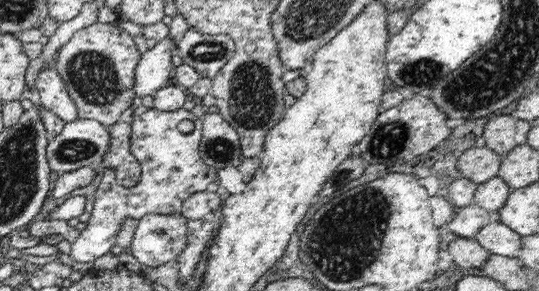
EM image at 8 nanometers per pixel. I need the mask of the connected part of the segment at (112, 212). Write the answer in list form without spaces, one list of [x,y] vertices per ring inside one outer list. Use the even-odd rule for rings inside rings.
[[[153,107],[140,116],[133,117],[130,126],[130,153],[140,164],[140,181],[134,186],[120,185],[116,183],[114,171],[106,171],[98,178],[96,186],[89,191],[94,197],[89,219],[85,228],[79,232],[78,238],[72,243],[70,256],[76,262],[94,262],[96,258],[108,254],[116,244],[116,237],[126,218],[130,217],[139,221],[144,215],[180,215],[182,203],[189,196],[192,196],[195,192],[206,191],[209,184],[218,182],[217,168],[208,166],[200,152],[200,144],[202,144],[203,138],[202,128],[202,120],[196,117],[192,111],[183,107],[172,112],[161,111]],[[183,120],[191,120],[194,123],[194,129],[191,132],[182,133],[178,129],[178,124]]]

